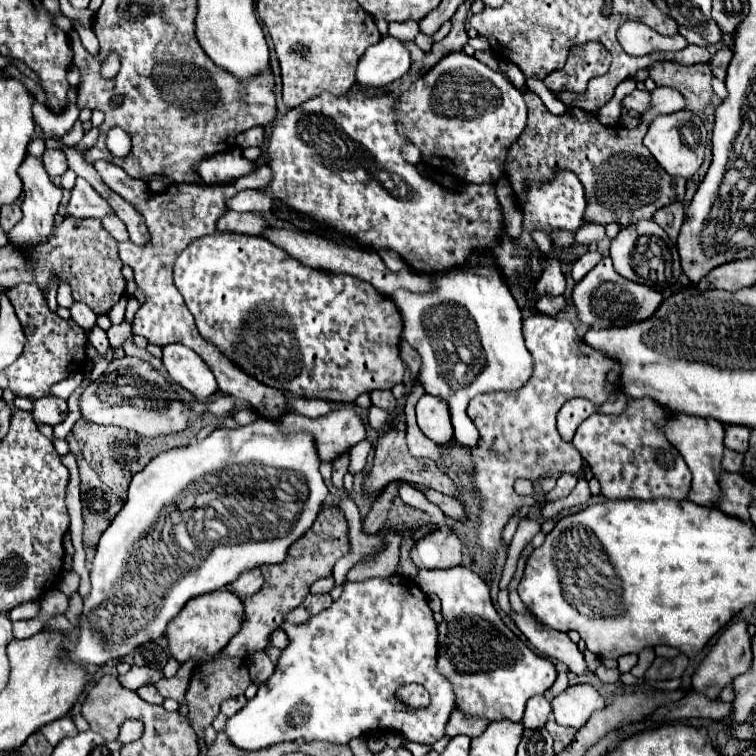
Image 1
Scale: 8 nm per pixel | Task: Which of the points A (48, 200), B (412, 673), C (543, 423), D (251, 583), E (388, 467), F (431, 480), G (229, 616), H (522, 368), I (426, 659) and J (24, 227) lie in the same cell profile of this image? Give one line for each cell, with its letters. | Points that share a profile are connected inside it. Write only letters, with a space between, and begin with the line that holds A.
A J
B I
C
D
E F
G
H

